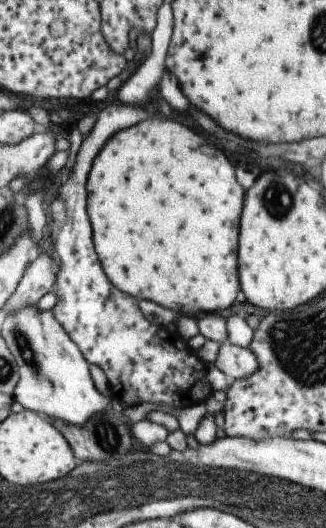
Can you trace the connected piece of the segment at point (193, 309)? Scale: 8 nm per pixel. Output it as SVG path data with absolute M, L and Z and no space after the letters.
M148 118L140 124L134 124L126 130L116 132L108 142L102 146L102 152L98 152L92 161L92 166L87 174L85 182L85 209L91 228L93 249L101 264L106 278L118 290L134 297L136 300L150 300L168 310L189 316L198 316L201 313L218 313L228 308L234 302L238 294L238 276L236 276L236 228L238 228L238 214L242 208L244 190L234 178L234 168L224 158L224 154L218 148L212 148L206 144L206 140L198 140L198 136L180 122L172 122L166 118Z

